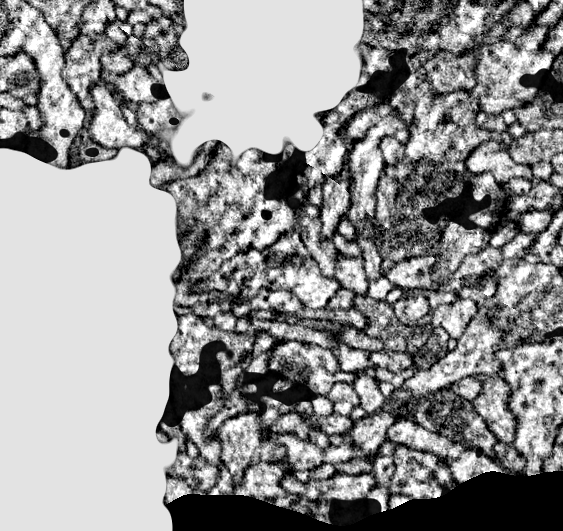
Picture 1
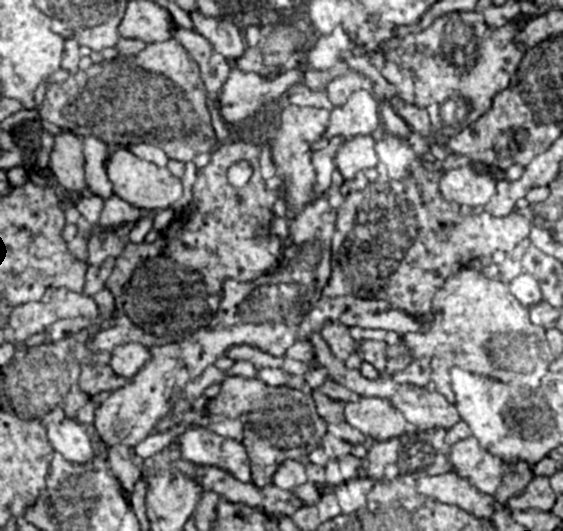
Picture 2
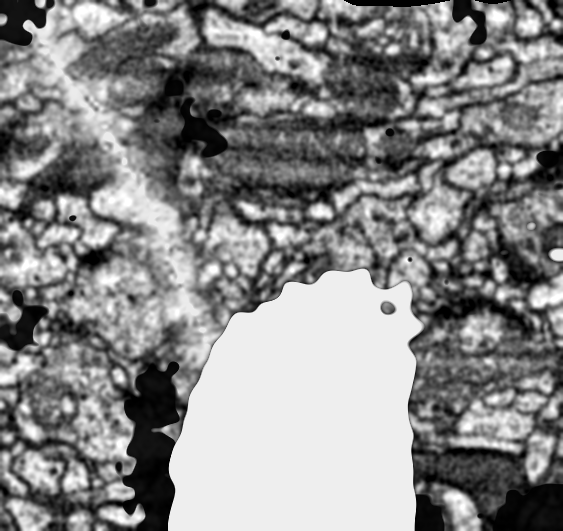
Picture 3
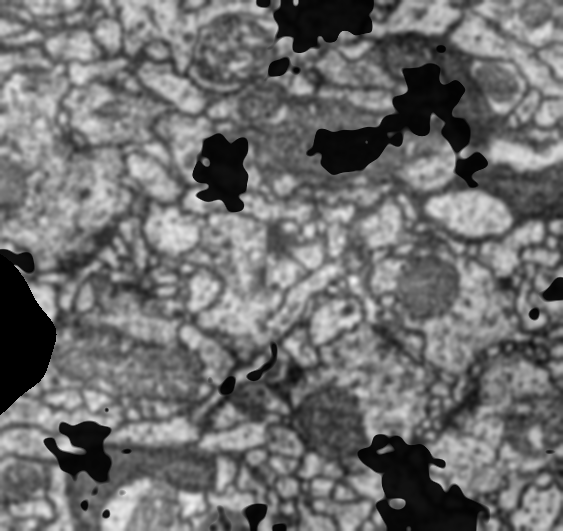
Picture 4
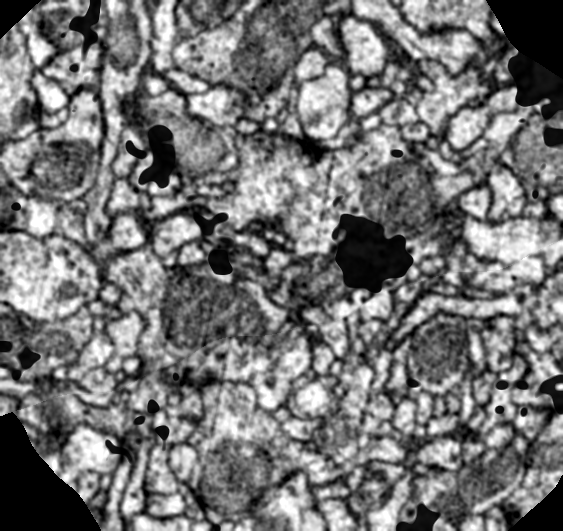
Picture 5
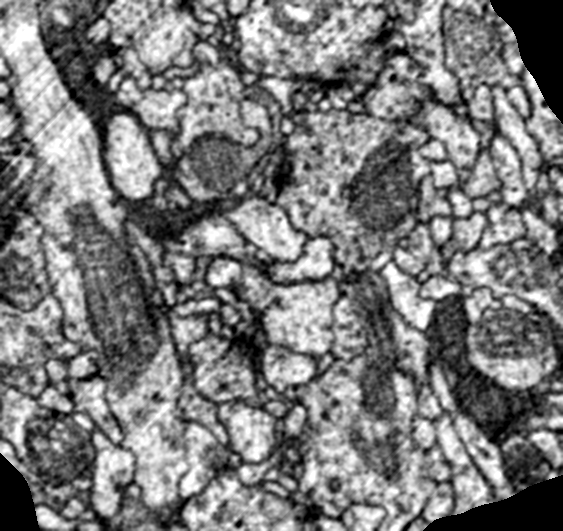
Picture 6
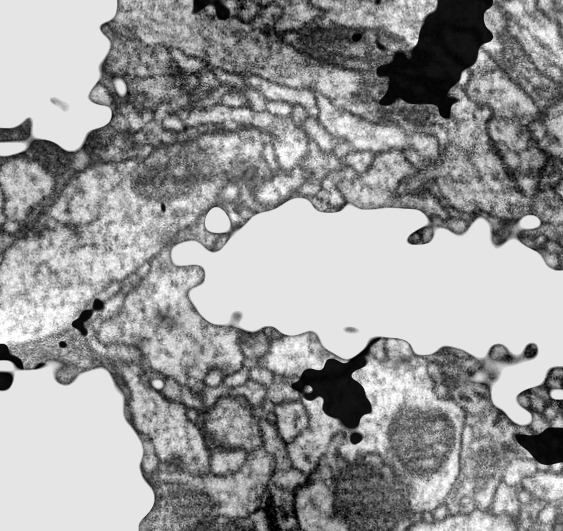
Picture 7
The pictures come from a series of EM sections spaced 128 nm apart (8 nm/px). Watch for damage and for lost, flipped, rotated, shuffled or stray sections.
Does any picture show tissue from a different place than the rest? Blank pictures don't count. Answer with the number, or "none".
7

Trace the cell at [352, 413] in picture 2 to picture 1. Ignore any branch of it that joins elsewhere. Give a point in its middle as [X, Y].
[393, 362]

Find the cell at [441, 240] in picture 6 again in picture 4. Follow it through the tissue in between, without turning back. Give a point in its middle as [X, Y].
[282, 466]

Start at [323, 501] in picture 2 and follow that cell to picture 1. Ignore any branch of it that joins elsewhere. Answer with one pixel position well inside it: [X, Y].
[363, 468]

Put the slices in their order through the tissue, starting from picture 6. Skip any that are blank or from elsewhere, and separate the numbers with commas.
6, 4, 3, 1, 5, 2

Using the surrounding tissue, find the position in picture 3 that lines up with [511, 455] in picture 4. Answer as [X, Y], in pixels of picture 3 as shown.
[69, 435]

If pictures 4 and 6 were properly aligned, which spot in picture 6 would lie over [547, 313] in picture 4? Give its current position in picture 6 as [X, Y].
[192, 42]

